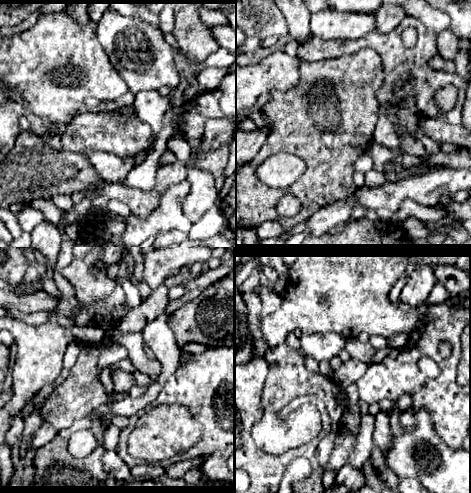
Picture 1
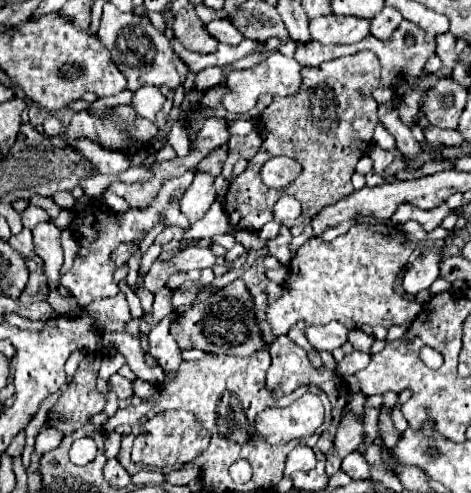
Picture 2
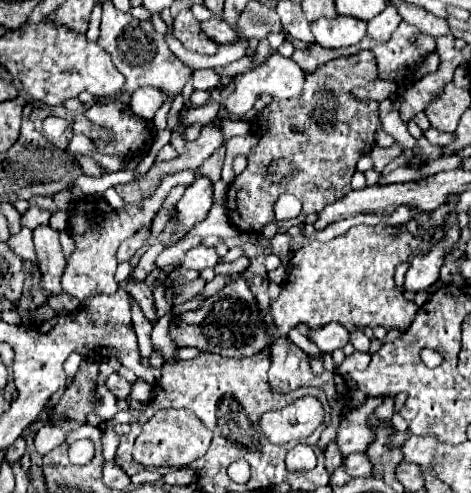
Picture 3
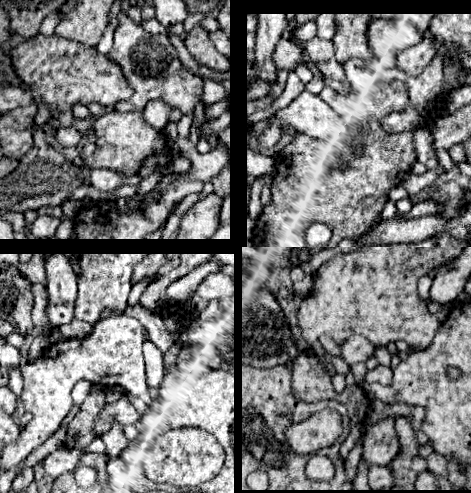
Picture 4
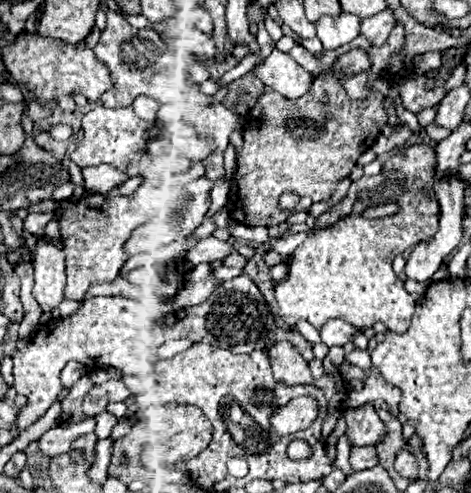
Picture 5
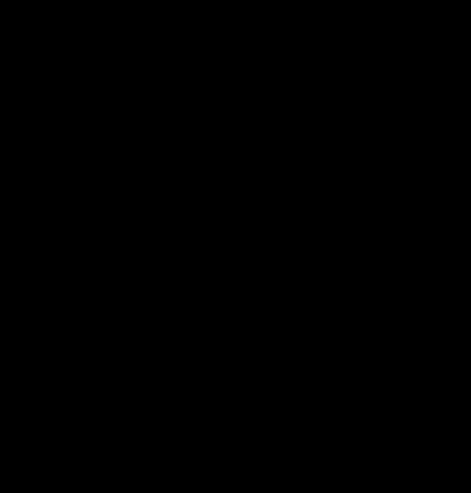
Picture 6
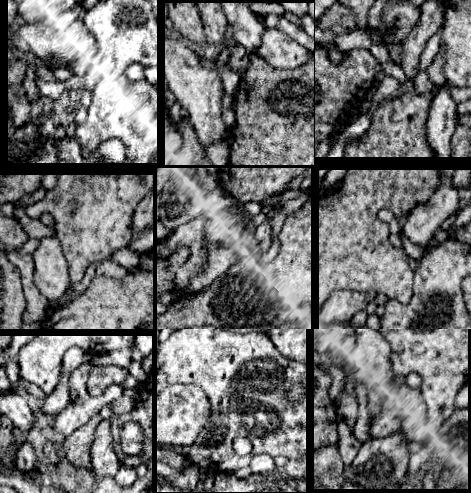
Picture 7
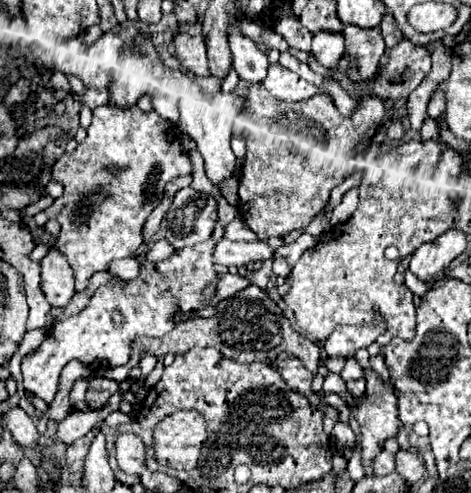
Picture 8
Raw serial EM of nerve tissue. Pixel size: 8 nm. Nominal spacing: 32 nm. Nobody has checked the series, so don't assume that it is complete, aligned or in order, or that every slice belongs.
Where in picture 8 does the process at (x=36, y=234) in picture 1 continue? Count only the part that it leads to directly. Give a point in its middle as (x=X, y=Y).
(x=58, y=284)

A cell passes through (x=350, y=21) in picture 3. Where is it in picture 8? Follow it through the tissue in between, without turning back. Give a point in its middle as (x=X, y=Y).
(x=328, y=47)

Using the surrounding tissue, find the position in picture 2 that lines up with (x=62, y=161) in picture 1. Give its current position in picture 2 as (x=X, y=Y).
(x=63, y=158)

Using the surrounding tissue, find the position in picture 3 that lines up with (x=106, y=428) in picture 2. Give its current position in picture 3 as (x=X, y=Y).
(x=106, y=428)

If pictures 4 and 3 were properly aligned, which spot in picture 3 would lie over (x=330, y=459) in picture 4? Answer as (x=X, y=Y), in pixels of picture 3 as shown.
(x=310, y=447)

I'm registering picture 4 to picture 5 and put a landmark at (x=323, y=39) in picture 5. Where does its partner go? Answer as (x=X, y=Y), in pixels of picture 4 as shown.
(x=355, y=83)

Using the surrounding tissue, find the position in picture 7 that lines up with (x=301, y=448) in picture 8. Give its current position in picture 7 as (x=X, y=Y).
(x=299, y=416)

